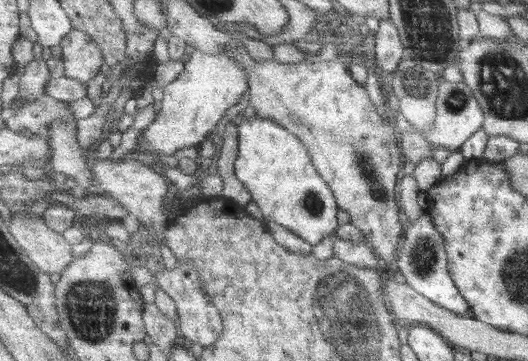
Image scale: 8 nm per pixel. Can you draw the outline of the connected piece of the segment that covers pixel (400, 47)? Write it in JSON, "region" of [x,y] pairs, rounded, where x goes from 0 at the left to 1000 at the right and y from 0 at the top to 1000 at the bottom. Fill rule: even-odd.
{"region":[[[737,53],[722,55],[712,89],[708,172],[720,194],[742,205],[769,155],[767,127],[761,116],[754,75]]]}

